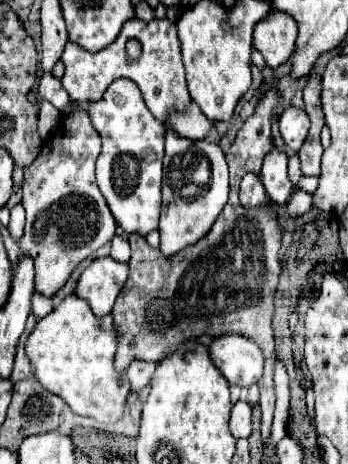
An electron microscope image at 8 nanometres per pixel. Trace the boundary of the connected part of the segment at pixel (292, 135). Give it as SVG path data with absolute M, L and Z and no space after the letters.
M290 107L278 117L278 125L280 125L282 139L286 141L286 147L292 153L296 153L308 137L308 129L310 129L308 115L304 113L304 109Z

